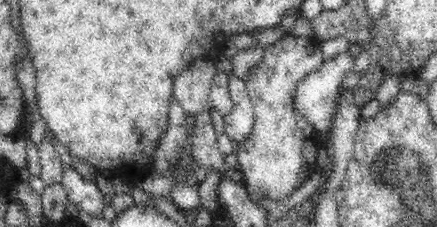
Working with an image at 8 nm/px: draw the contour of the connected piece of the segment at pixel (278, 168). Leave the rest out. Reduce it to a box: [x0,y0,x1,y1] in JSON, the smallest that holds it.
[236,33,325,206]

